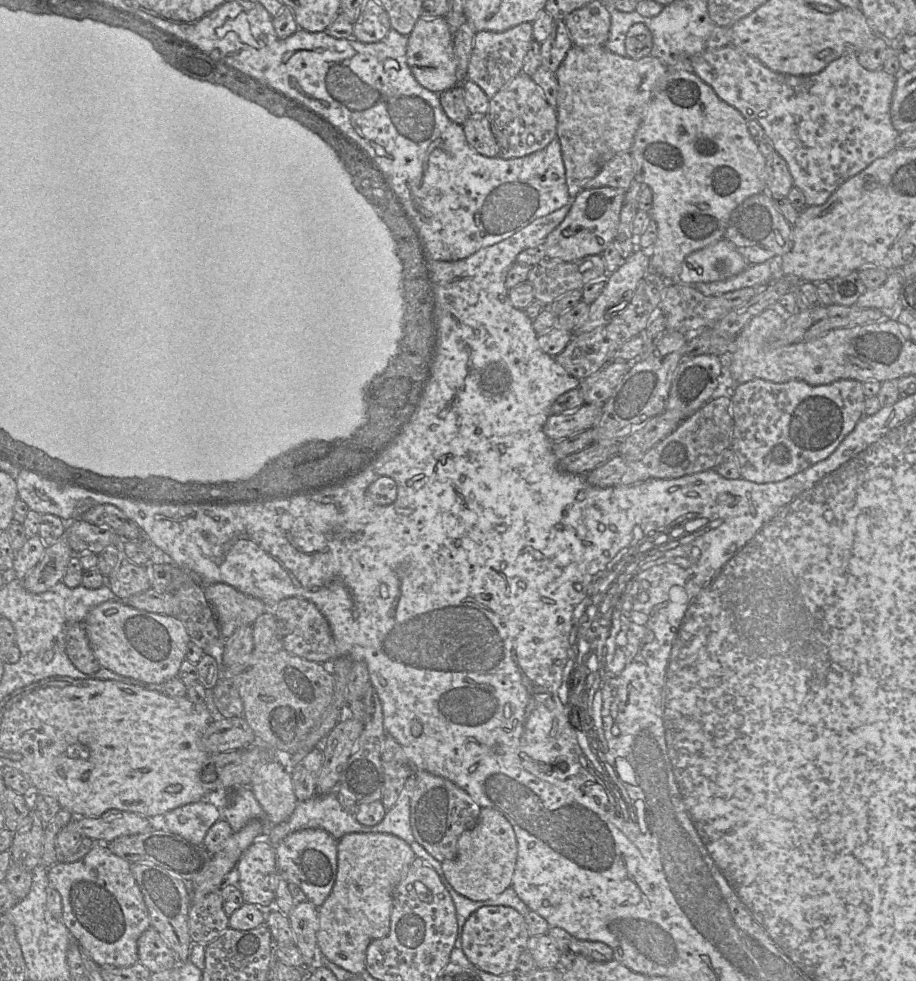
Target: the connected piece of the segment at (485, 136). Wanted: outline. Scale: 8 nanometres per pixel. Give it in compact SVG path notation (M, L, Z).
M487 113L469 115L462 126L467 142L476 152L487 157L498 156L498 144Z

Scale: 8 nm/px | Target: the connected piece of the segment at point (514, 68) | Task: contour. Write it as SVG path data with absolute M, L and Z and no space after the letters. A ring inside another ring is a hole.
M521 23L503 32L476 32L467 68L467 79L477 84L492 98L504 85L522 73L524 57L533 40L532 23Z

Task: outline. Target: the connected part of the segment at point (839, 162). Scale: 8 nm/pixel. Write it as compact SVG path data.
M727 45L718 49L705 49L700 54L694 56L691 59L691 71L708 84L721 100L737 109L747 121L755 120L762 126L765 135L772 140L775 151L786 161L793 184L803 193L806 206L823 205L846 180L864 170L876 159L884 157L896 148L899 132L892 124L890 109L897 76L887 73L883 68L875 71L865 69L858 61L858 53L849 53L832 61L824 70L817 74L794 76L774 72L754 57L731 45Z

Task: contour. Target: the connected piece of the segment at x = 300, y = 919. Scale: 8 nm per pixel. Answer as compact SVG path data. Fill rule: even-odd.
M308 900L296 904L288 915L295 945L303 957L313 960L317 947L318 909Z

